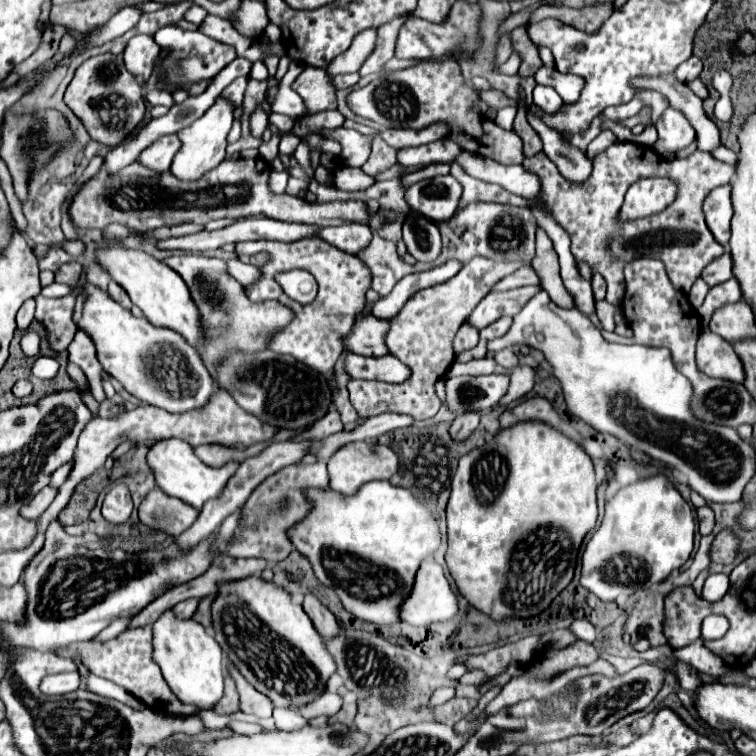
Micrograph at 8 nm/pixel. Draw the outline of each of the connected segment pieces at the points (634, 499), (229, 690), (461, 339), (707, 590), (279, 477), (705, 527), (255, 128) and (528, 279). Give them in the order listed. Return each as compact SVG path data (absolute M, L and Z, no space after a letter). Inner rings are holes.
M664 474L640 478L620 488L606 502L602 524L584 548L580 584L600 600L616 602L622 598L622 588L636 590L662 582L692 554L697 529L694 516L692 506ZM612 556L616 558L612 560Z
M226 678L226 694L224 694L224 700L220 700L220 704L216 706L216 712L230 714L234 710L238 710L238 692L236 692L234 682Z
M464 322L454 338L454 352L462 352L462 350L468 350L468 348L474 348L478 344L478 328L474 328L472 324Z
M710 574L704 582L702 596L710 602L720 600L728 592L728 576L726 574Z
M314 462L314 464L292 464L288 468L282 468L280 472L272 474L264 484L252 492L252 496L246 500L242 508L242 520L232 539L232 556L234 558L264 558L270 564L276 564L284 560L292 552L292 542L288 538L288 530L302 522L312 512L312 500L302 494L310 488L328 488L328 470L326 462Z
M704 506L704 508L698 508L698 520L700 520L700 534L706 536L706 534L712 534L714 530L714 524L716 524L716 518L714 518L714 510L710 506Z
M260 110L254 112L252 118L250 118L250 124L252 124L252 134L254 136L262 136L264 130L266 130L266 126L268 126L268 114L264 114Z
M522 266L518 272L506 276L500 286L494 290L510 290L510 288L520 288L520 286L540 286L540 278L532 266Z

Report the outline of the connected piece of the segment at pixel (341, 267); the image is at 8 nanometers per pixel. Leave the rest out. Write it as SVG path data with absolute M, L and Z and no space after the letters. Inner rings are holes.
M308 238L308 240L296 240L296 242L274 242L274 240L256 240L240 242L236 246L238 256L242 254L254 255L258 252L270 254L270 260L260 268L260 278L246 286L244 292L250 302L266 302L276 300L284 306L288 306L294 312L292 322L270 334L266 344L270 350L280 354L296 356L296 360L308 364L310 368L316 368L318 372L330 372L344 352L342 348L342 336L352 326L352 320L356 314L364 310L364 292L370 288L370 270L352 254L346 254L338 250L336 246L320 240L320 238ZM292 268L302 268L310 272L318 282L318 296L310 304L300 304L296 300L290 300L282 286L276 282L276 274Z

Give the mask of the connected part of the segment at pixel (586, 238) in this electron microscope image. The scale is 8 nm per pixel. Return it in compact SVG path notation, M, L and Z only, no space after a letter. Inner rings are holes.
M614 142L610 148L594 156L592 174L584 182L566 180L544 152L526 158L524 168L530 168L530 172L536 172L540 176L544 184L544 192L540 198L546 202L556 222L572 236L572 254L576 256L576 260L590 264L594 272L600 272L606 278L606 300L614 306L620 304L626 288L626 284L622 282L622 268L626 268L626 264L630 264L636 256L650 256L662 260L676 288L680 288L682 292L690 292L694 280L704 270L704 266L724 252L722 244L714 240L712 232L704 222L702 202L712 188L730 182L734 166L716 160L708 152L696 150L684 160L664 160L650 146L634 142ZM644 176L674 178L678 182L676 200L662 212L646 218L616 218L616 212L620 212L622 208L628 186Z

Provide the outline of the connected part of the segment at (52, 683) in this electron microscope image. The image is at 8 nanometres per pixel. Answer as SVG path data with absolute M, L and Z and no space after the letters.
M66 672L66 674L50 674L42 680L40 690L48 696L68 694L74 692L80 686L80 674L78 672Z

